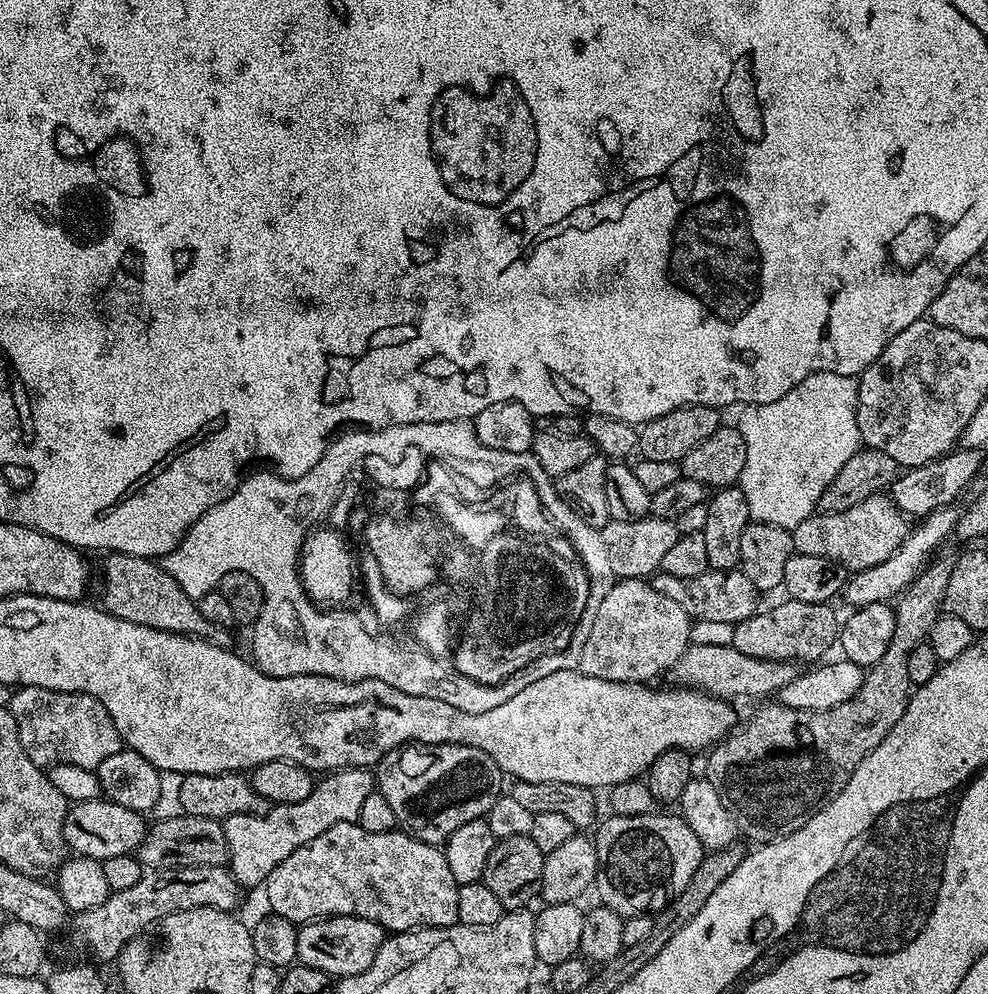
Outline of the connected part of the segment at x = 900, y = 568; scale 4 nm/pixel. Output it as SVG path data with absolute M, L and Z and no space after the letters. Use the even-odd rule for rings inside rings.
M956 506L939 508L930 515L923 517L920 524L909 531L908 537L900 543L900 548L886 562L878 562L878 566L870 566L866 570L849 575L842 589L843 599L852 603L853 609L870 606L874 602L888 602L899 597L900 593L908 587L908 583L920 573L926 561L933 555L932 550L948 535L955 533L956 523L960 521L961 509Z

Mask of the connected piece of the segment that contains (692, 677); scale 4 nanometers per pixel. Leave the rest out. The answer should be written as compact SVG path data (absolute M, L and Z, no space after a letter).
M689 643L688 648L674 665L675 683L680 686L695 686L710 696L733 698L732 696L768 696L779 693L798 675L795 663L787 660L763 660L742 654L733 644L706 645Z

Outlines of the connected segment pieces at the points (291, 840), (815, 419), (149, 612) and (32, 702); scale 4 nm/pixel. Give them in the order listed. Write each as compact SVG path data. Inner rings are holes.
M342 768L339 772L329 772L323 777L324 780L315 785L310 795L302 798L302 802L293 804L277 804L264 816L230 816L223 821L224 837L228 847L226 867L232 873L233 879L241 889L248 890L255 886L263 885L267 880L270 870L282 862L282 858L290 858L294 850L298 850L306 842L314 842L318 834L326 834L330 826L338 822L356 823L359 811L362 810L362 802L374 791L374 776L371 771L362 768Z
M819 372L775 402L749 404L741 411L738 427L746 442L746 466L738 486L746 494L753 521L791 530L813 516L822 490L862 447L857 406L857 377Z
M114 552L103 557L104 577L100 580L99 607L126 622L157 628L163 632L178 632L185 636L211 640L220 648L231 645L231 631L217 628L202 618L197 601L177 589L174 578L155 559L146 556L127 556Z
M17 687L10 701L10 707L14 714L14 722L18 722L18 738L22 738L22 746L26 754L40 768L45 770L54 764L69 764L70 766L82 766L95 770L99 764L106 762L110 754L118 754L122 747L122 741L118 730L114 726L114 718L94 698L85 692L59 692L58 690L46 690L45 688Z

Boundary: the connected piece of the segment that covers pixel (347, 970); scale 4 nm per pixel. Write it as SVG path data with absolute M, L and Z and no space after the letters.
M326 916L319 920L310 920L307 924L299 925L296 934L296 960L322 970L333 978L362 974L362 970L372 965L386 939L385 930L378 926L378 922L370 922L357 916Z

